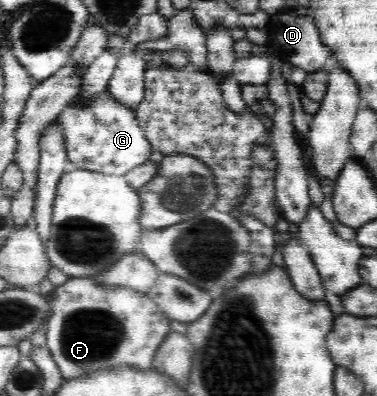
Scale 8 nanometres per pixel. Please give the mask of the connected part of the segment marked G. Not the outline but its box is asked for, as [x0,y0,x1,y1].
[57,89,153,175]

